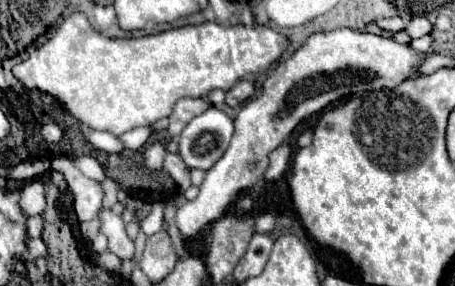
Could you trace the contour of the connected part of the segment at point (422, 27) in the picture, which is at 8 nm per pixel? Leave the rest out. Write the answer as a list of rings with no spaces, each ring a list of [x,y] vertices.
[[[414,17],[414,19],[408,23],[406,33],[410,35],[410,39],[420,39],[420,37],[428,35],[430,29],[432,29],[432,25],[430,25],[428,19],[424,19],[424,17]]]

